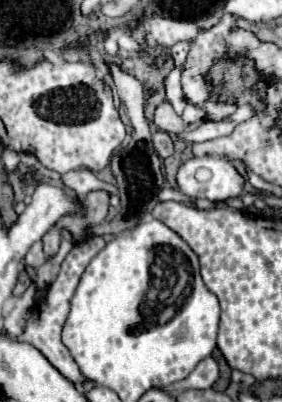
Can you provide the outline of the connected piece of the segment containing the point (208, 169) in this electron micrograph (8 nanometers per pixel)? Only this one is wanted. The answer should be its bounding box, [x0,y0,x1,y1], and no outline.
[176,156,244,200]

